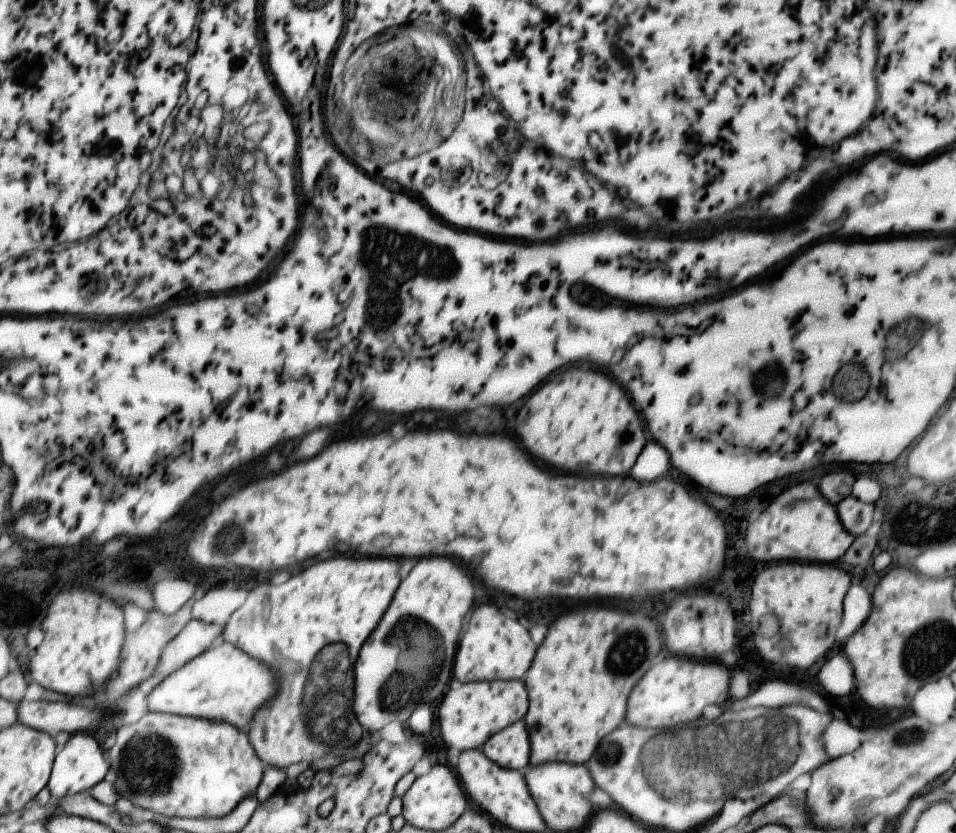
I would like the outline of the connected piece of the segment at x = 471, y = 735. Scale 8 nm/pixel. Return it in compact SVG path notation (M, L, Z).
M473 682L449 690L449 696L439 704L439 730L447 748L459 752L480 750L496 732L521 720L527 710L527 694L521 682Z

